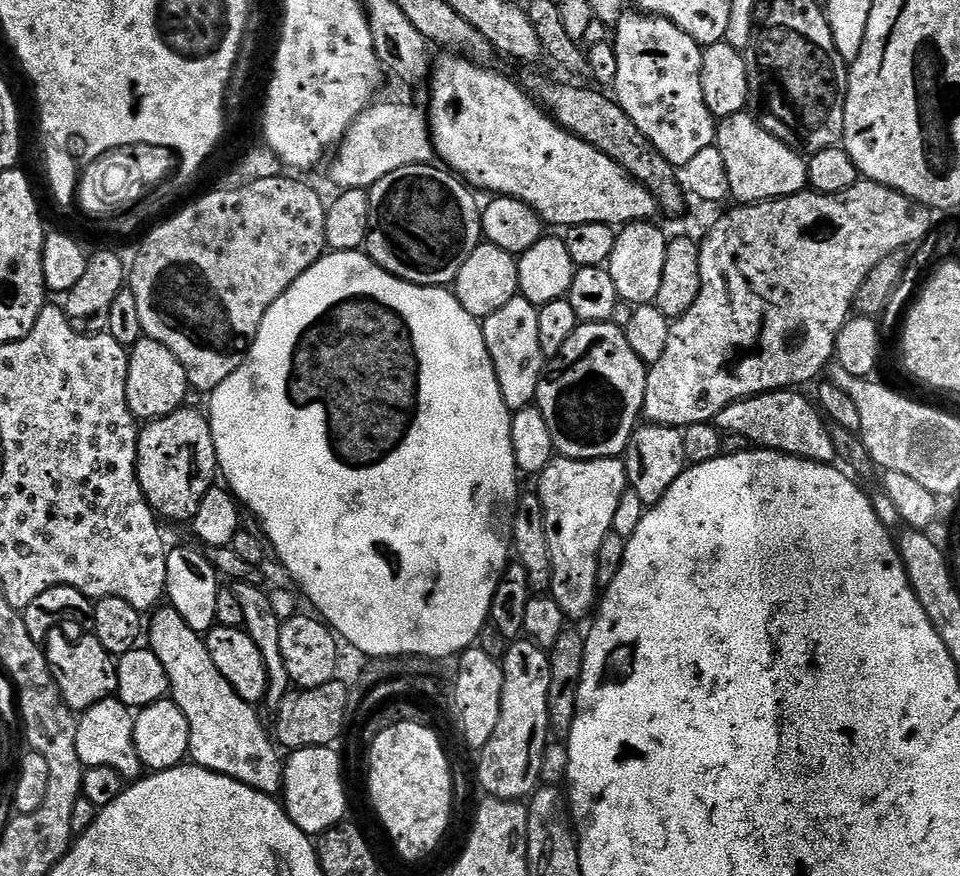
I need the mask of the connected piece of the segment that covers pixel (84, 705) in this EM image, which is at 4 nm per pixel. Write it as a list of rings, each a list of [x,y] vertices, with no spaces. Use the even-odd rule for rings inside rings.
[[[67,631],[52,632],[46,641],[48,664],[52,667],[54,678],[58,682],[58,690],[62,698],[77,713],[87,710],[98,702],[109,699],[118,686],[116,660],[105,650],[102,642],[98,642],[95,635],[87,634],[81,640],[71,640]]]

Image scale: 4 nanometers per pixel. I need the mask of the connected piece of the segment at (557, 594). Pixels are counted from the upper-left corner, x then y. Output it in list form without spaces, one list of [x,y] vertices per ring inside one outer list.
[[[554,458],[539,473],[538,495],[546,514],[546,542],[550,542],[552,559],[552,587],[550,595],[562,606],[569,621],[580,620],[598,604],[598,550],[602,538],[612,531],[614,510],[628,488],[624,461],[569,460]]]

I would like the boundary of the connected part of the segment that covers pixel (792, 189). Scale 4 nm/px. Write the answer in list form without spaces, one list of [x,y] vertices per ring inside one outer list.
[[[747,111],[733,116],[723,117],[716,130],[716,143],[722,159],[726,164],[726,174],[729,175],[729,190],[741,205],[758,204],[761,200],[781,200],[784,196],[794,196],[797,192],[805,191],[808,183],[808,165],[805,157],[795,152],[791,146],[784,144],[774,134],[770,134],[759,124],[755,116]]]

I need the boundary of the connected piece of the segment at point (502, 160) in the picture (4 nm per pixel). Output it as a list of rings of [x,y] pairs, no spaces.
[[[448,54],[444,60],[444,96],[436,96],[426,107],[437,157],[465,184],[481,193],[509,196],[526,202],[545,225],[564,224],[565,229],[582,222],[602,222],[613,226],[639,224],[653,219],[658,209],[650,190],[642,187],[618,162],[594,146],[582,142],[556,123],[519,83],[472,58]]]

